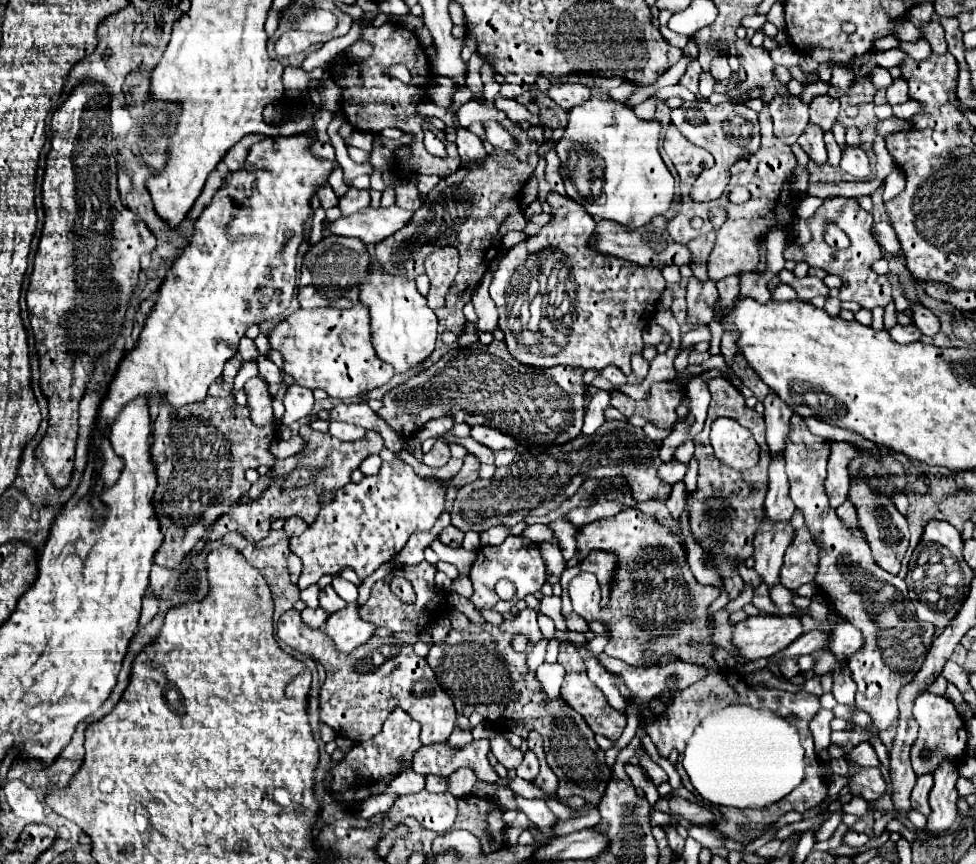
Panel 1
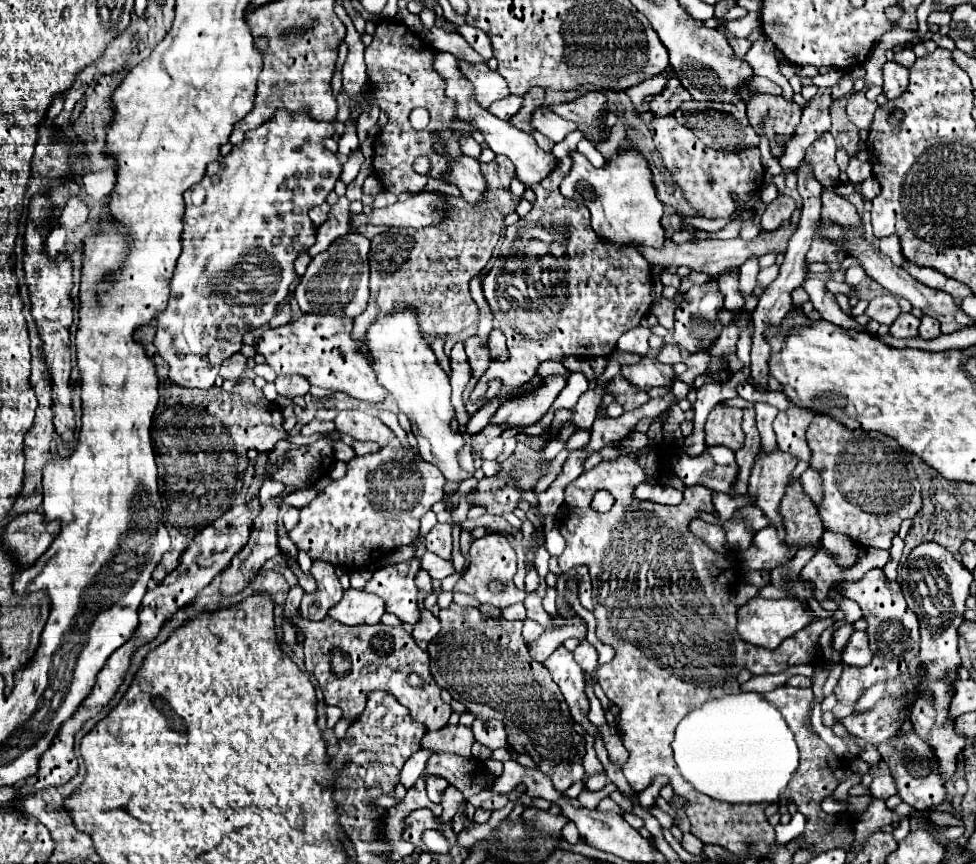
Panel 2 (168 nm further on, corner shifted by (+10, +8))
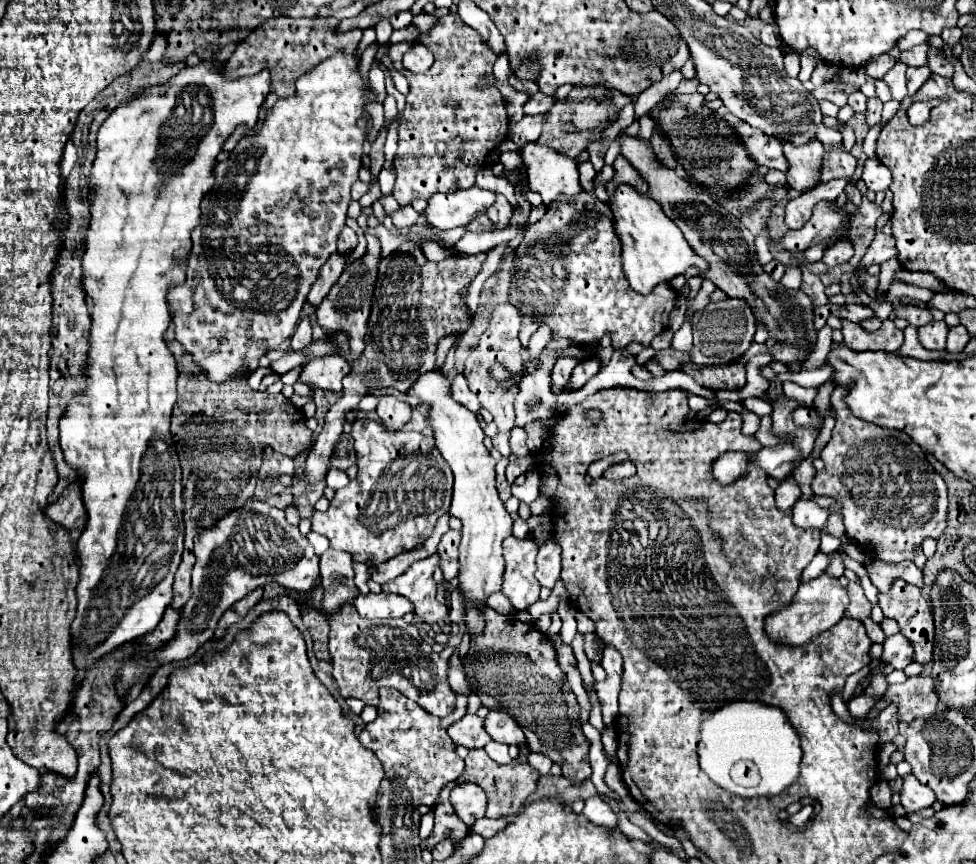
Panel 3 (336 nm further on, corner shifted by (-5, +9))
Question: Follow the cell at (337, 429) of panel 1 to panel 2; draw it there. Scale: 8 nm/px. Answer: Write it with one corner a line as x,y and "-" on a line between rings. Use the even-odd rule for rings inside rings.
339,411
335,425
337,431
347,433
357,441
379,443
379,453
397,453
397,457
401,457
401,465
395,465
395,481
399,479
399,483
369,481
369,477
377,473
383,461
391,461
391,457
383,459
381,455
381,461
377,461
377,453
371,453
363,455
361,459
353,459
347,463
347,473
343,479
331,481
325,489
319,491
317,499
301,509
299,523
289,531
289,537
313,559
323,559
343,567
367,567
383,559
393,549
409,545
417,537
421,517
445,495
445,479
441,477
439,469
431,469
433,465
429,463
425,471
419,471
419,455
405,447
385,423
369,413

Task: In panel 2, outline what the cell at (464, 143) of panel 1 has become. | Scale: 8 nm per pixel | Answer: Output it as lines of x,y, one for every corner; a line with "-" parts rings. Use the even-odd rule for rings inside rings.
461,155
457,161
451,161
451,171
447,173
451,185
461,189
461,197
471,205
477,205
487,191
487,181
479,171
479,161
467,155

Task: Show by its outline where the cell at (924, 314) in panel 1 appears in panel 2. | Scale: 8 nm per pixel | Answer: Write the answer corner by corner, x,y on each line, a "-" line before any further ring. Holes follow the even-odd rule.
925,315
925,317
921,319
919,333
921,333
923,339
935,339
935,337
939,337
939,335
941,335
941,329
939,329
939,325
937,325
937,319

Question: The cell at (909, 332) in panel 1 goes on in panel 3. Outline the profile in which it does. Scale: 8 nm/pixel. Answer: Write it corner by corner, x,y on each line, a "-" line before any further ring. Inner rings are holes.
930,322
924,326
918,326
918,340
928,350
944,350
946,348
946,344
944,344
946,334
948,334
946,322

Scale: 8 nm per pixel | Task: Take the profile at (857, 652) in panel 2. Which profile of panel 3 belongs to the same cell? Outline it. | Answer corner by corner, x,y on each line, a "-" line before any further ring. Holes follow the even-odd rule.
900,634
888,636
882,642
882,646
884,646
884,652
880,656
882,664
888,664
896,670
904,670
912,662
912,646
908,644
908,640
904,640
904,636

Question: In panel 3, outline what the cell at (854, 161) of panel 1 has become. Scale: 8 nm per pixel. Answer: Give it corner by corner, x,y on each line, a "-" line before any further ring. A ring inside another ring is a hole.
868,158
862,168
862,180
872,192
886,192
892,182
892,176
890,170
884,164
880,164
878,158

